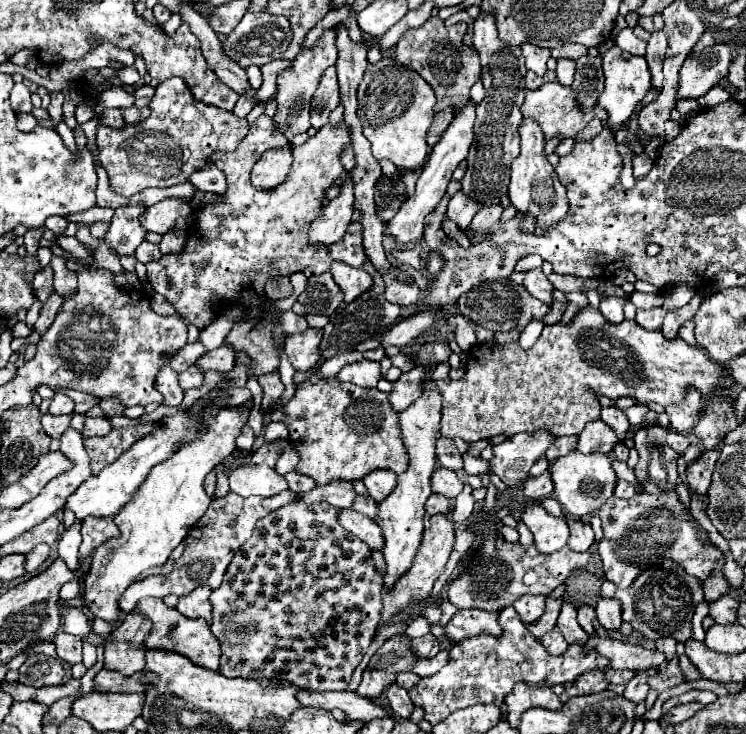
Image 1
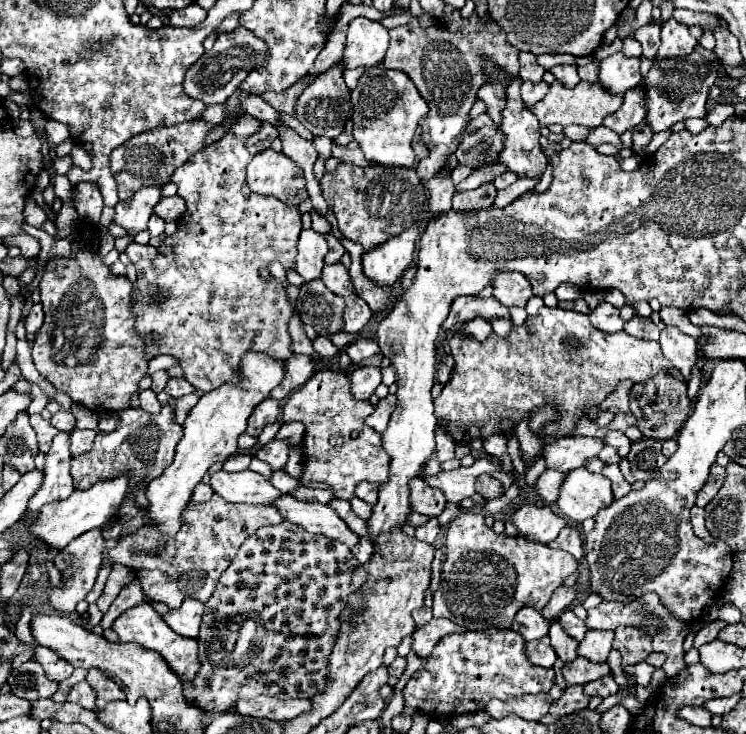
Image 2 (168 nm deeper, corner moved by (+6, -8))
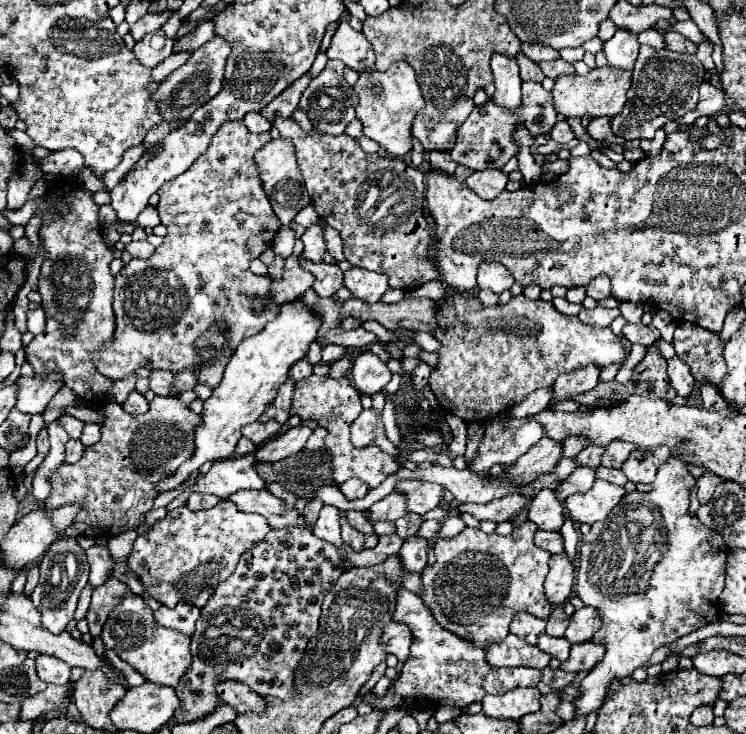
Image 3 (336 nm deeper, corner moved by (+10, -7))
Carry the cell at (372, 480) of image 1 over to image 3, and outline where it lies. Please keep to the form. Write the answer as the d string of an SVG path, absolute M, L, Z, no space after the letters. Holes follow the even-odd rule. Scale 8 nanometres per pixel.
M350 479L340 485L340 491L344 493L346 499L362 499L370 491L370 487L366 487L366 483L362 483L358 479Z

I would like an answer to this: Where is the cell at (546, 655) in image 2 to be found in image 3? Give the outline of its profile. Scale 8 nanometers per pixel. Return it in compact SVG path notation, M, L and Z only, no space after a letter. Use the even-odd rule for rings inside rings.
M508 635L500 643L490 643L484 647L486 659L496 667L534 667L544 669L550 663L550 655L542 653L538 645L528 645L524 639Z

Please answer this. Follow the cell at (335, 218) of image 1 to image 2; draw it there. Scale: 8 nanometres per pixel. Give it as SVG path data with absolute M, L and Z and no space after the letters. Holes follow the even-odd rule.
M302 230L298 240L298 256L294 270L304 278L304 282L312 282L320 278L326 252L328 252L328 244L322 234L314 230Z

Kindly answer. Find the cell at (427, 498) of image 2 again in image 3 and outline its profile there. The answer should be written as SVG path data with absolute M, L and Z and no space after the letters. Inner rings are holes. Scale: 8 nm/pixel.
M392 491L370 507L370 521L396 521L406 515L406 495Z

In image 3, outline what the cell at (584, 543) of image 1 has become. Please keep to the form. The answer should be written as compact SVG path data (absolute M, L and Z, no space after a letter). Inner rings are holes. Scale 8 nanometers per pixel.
M536 531L534 537L536 545L550 551L550 553L562 553L564 551L564 537L562 533L552 533L552 531Z

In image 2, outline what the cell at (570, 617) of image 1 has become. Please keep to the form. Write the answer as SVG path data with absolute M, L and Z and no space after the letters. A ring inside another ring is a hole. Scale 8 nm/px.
M558 620L552 622L550 632L548 632L548 638L550 638L550 644L552 644L554 652L558 654L558 658L560 658L562 662L572 662L572 660L576 658L578 642L562 632L562 626L558 624Z

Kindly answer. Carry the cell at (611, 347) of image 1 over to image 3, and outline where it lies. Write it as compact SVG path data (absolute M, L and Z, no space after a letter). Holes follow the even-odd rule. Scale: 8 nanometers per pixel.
M448 287L448 295L442 299L442 307L438 311L438 329L434 337L442 341L442 349L438 351L440 363L434 367L428 383L436 399L446 401L446 413L460 417L466 423L488 423L504 415L506 409L518 405L532 391L552 387L554 379L562 373L570 373L588 365L604 369L610 365L622 365L626 361L626 345L622 337L612 333L610 327L598 329L584 325L578 317L556 311L552 303L542 299L530 301L524 295L512 297L510 303L502 307L484 307L478 297Z

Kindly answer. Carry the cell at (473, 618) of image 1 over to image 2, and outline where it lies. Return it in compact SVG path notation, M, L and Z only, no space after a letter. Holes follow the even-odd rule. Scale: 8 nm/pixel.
M432 618L428 624L414 630L414 634L412 634L412 650L414 650L414 654L418 658L426 658L426 656L430 656L430 652L434 650L434 644L438 644L438 640L442 636L456 634L456 632L466 632L466 628L458 628L450 620Z

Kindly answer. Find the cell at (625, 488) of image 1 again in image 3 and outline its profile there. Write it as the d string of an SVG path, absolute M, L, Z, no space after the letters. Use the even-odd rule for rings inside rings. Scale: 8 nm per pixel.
M598 467L596 469L596 477L598 479L604 479L604 481L610 481L610 483L614 483L614 485L626 485L626 475L622 473L622 469L606 469L606 467Z

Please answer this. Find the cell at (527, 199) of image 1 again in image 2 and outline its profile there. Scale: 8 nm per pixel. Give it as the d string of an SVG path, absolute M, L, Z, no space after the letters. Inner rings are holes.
M516 78L506 86L506 106L502 110L500 128L508 138L506 138L506 146L502 150L500 162L504 162L508 166L508 170L516 172L518 176L534 178L534 176L540 176L546 170L546 158L544 158L542 148L540 148L540 124L538 124L538 118L524 106L524 102L520 98L520 84L522 84L522 80Z

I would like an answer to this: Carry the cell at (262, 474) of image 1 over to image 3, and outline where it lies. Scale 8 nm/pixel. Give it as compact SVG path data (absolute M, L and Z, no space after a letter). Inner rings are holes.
M254 455L246 457L228 457L216 461L206 475L200 475L194 491L214 493L220 499L228 499L240 489L264 489L266 483L252 467Z

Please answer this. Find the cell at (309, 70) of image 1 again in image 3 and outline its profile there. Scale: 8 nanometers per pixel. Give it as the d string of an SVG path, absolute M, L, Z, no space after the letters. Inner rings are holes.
M282 226L272 242L272 249L284 260L293 254L295 244L295 233L288 226Z

